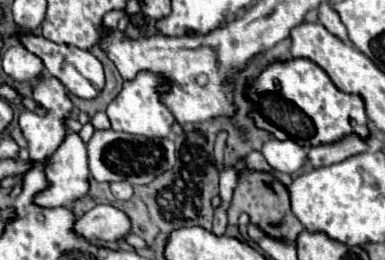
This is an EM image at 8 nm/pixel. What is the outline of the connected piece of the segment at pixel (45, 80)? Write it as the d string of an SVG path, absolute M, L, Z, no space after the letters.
M40 75L36 83L32 83L32 97L38 103L38 107L44 109L44 115L38 115L34 111L22 111L20 115L20 129L28 141L28 151L30 151L30 159L34 161L46 161L56 149L58 145L64 141L68 127L66 127L66 117L72 115L72 101L70 95L66 91L66 87L62 85L62 81L58 81L56 77L50 75Z

